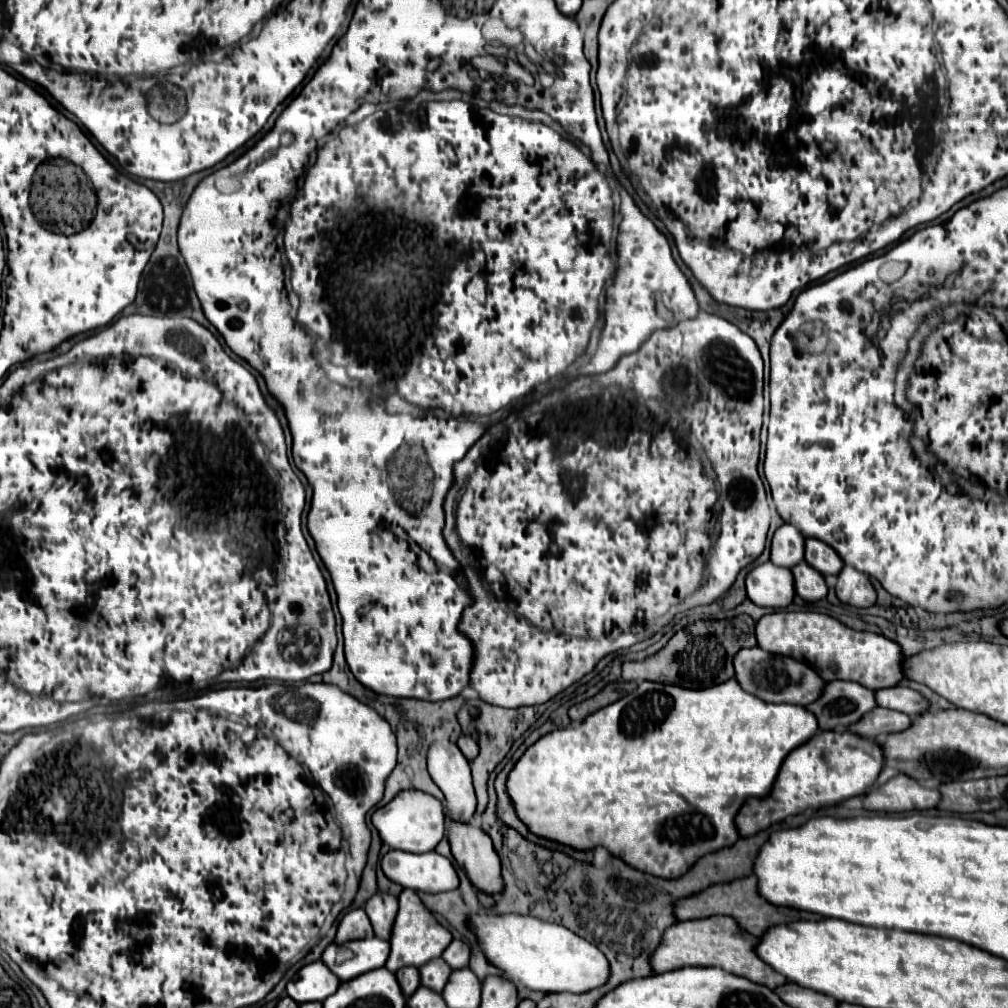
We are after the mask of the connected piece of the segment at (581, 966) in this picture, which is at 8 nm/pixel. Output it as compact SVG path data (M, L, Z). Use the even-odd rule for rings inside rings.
M495 915L495 917L471 917L471 929L481 941L487 959L523 983L529 989L543 993L587 993L599 989L609 981L607 957L589 941L573 935L569 929L547 923L537 917L523 915Z

